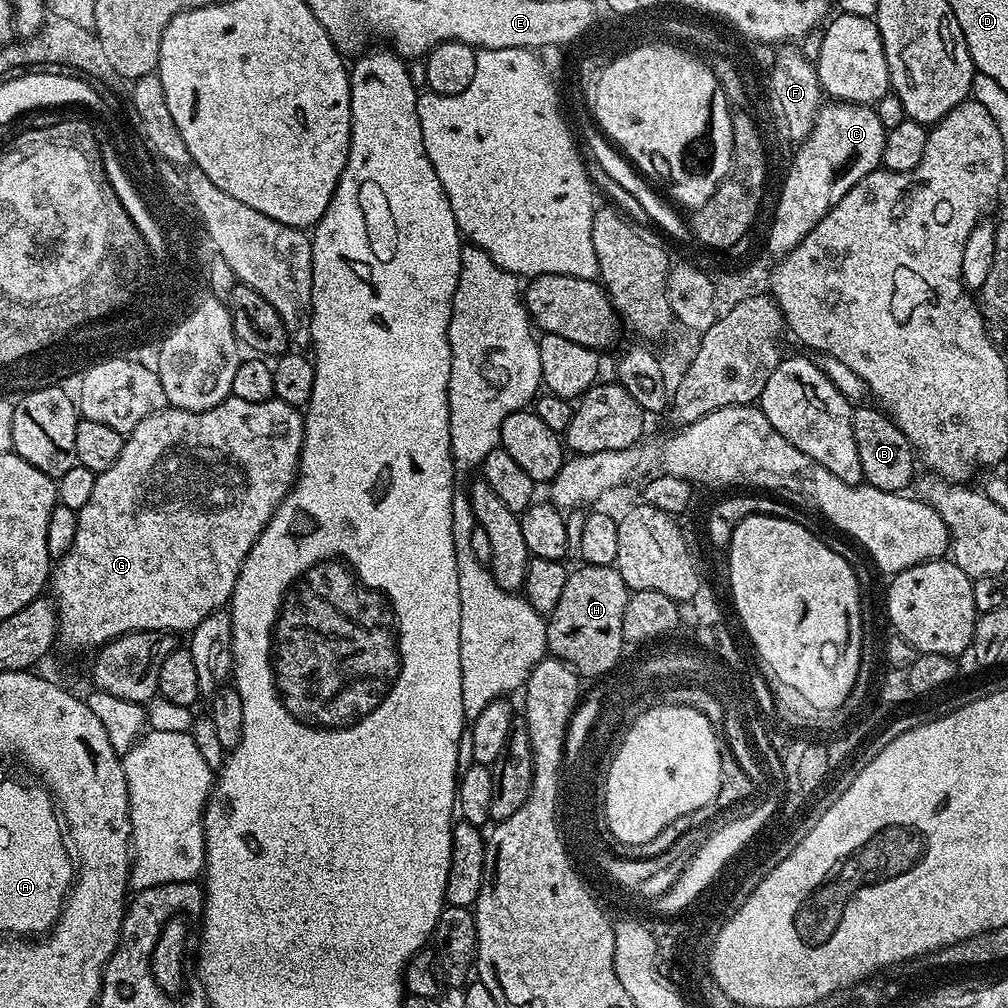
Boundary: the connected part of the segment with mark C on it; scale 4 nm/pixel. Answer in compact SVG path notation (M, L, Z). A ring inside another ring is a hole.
M828 102L821 107L809 136L795 149L796 157L776 200L776 213L768 228L767 251L773 257L785 256L791 248L797 248L854 185L881 167L885 131L875 107L843 102Z

